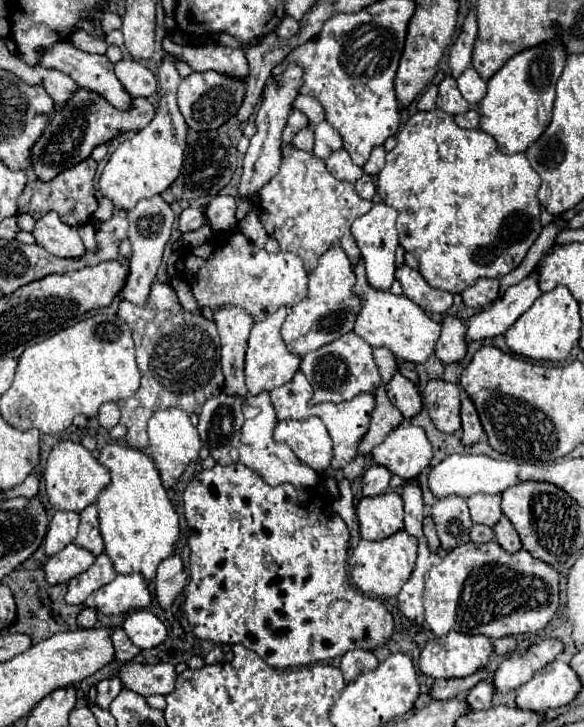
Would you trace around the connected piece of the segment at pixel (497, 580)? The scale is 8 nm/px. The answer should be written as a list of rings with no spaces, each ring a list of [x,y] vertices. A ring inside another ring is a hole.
[[[496,541],[482,545],[464,543],[450,549],[440,563],[428,571],[424,619],[428,629],[438,637],[444,637],[448,631],[480,633],[490,639],[536,633],[544,629],[558,611],[558,585],[560,573],[524,549],[508,553]]]

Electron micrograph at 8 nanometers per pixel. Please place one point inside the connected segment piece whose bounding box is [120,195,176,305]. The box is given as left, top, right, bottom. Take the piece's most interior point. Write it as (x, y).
(151, 221)

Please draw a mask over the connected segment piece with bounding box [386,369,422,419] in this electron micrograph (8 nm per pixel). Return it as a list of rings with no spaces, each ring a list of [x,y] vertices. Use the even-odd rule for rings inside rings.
[[[400,369],[394,373],[394,377],[386,383],[386,395],[390,399],[392,405],[396,405],[400,409],[400,413],[404,415],[404,419],[410,419],[412,415],[416,415],[416,411],[420,411],[420,393],[416,389],[416,385],[406,379]]]

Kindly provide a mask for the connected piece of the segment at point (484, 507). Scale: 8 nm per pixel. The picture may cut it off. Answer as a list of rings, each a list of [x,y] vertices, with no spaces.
[[[472,495],[468,497],[468,507],[474,523],[482,523],[488,527],[494,527],[502,515],[500,509],[500,495]]]

